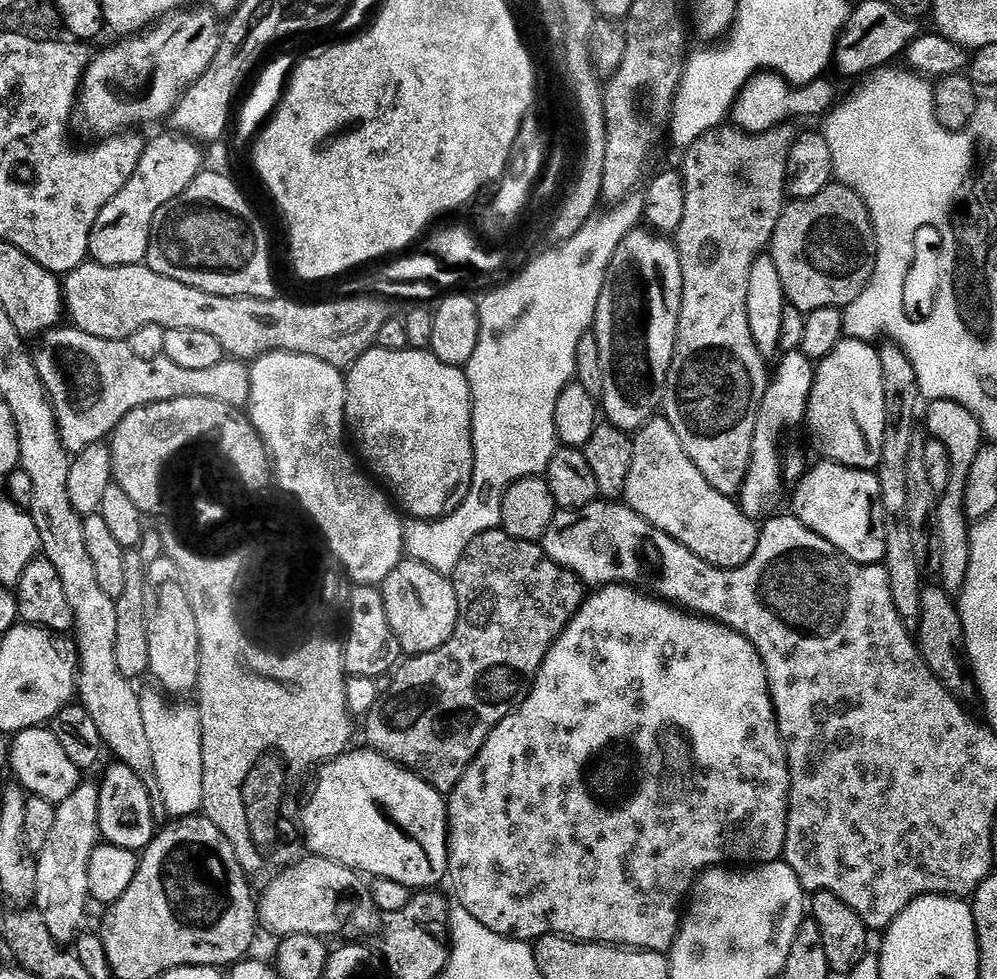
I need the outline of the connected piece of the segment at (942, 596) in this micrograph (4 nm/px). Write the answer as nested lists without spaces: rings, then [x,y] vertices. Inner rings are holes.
[[[925,587],[922,598],[922,610],[918,625],[918,643],[920,653],[924,655],[926,666],[940,679],[942,686],[950,690],[950,694],[961,702],[976,700],[978,689],[968,662],[968,647],[964,641],[964,627],[957,601],[943,587]]]

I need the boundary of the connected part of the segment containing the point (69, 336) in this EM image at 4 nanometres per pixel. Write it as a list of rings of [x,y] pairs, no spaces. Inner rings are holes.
[[[57,326],[44,333],[39,337],[37,348],[34,348],[34,359],[36,361],[36,369],[42,378],[44,388],[48,392],[48,397],[52,399],[52,408],[56,412],[56,421],[60,427],[60,437],[64,443],[64,447],[68,449],[69,453],[75,454],[86,450],[86,446],[91,444],[98,444],[107,441],[112,436],[116,427],[119,426],[120,420],[126,418],[131,411],[138,410],[139,407],[148,407],[152,403],[167,402],[174,398],[190,398],[191,396],[201,396],[202,398],[218,399],[231,407],[243,409],[248,403],[248,395],[250,394],[250,368],[247,363],[241,362],[235,358],[225,358],[222,362],[218,362],[218,366],[210,366],[206,370],[186,370],[182,366],[178,366],[175,362],[170,362],[168,357],[162,355],[154,358],[153,361],[146,361],[143,358],[138,358],[134,354],[134,350],[128,342],[122,340],[107,340],[106,338],[94,338],[94,334],[86,334],[82,330],[78,330],[74,326]]]

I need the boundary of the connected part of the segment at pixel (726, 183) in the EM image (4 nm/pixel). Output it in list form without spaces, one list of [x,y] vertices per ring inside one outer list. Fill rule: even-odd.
[[[721,126],[704,136],[700,136],[698,142],[694,142],[691,148],[683,153],[684,170],[682,169],[682,177],[685,186],[685,213],[680,228],[674,233],[674,243],[680,255],[680,265],[682,266],[682,306],[680,307],[678,330],[676,331],[676,349],[668,375],[668,386],[664,390],[662,416],[669,420],[670,425],[674,426],[674,431],[682,440],[686,454],[693,460],[695,466],[698,466],[706,481],[710,482],[714,490],[733,498],[739,497],[742,486],[746,482],[746,474],[750,470],[758,410],[762,406],[762,398],[766,394],[770,379],[770,368],[764,365],[767,364],[766,358],[758,350],[758,346],[754,342],[754,334],[750,334],[750,318],[746,306],[748,287],[750,286],[750,270],[756,259],[765,255],[766,249],[771,245],[774,230],[784,213],[788,182],[788,159],[790,158],[792,143],[796,141],[797,135],[797,129],[792,129],[792,126],[781,126],[764,133],[744,132],[737,126]]]

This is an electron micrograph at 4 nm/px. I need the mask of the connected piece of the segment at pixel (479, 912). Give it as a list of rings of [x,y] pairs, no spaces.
[[[609,584],[593,592],[596,593],[593,596],[591,593],[585,599],[576,612],[575,618],[566,626],[564,633],[552,644],[552,649],[546,654],[544,665],[540,668],[531,694],[522,701],[519,708],[516,708],[488,735],[482,750],[478,750],[474,762],[466,770],[459,786],[447,797],[448,871],[450,880],[457,884],[456,892],[460,895],[459,903],[466,910],[470,910],[470,914],[474,914],[474,918],[478,918],[478,922],[482,922],[482,926],[494,930],[494,934],[510,936],[514,940],[525,942],[535,942],[542,936],[562,936],[577,942],[593,942],[634,948],[646,952],[667,953],[671,949],[672,943],[676,941],[677,934],[680,933],[682,913],[685,911],[686,901],[703,872],[717,866],[771,864],[772,861],[783,857],[786,826],[788,825],[788,791],[792,788],[790,774],[788,773],[788,752],[784,748],[784,739],[780,737],[780,727],[776,721],[776,711],[772,705],[772,692],[768,688],[768,671],[764,665],[764,659],[761,658],[760,652],[747,638],[716,620],[695,615],[677,605],[669,604],[636,586]]]

